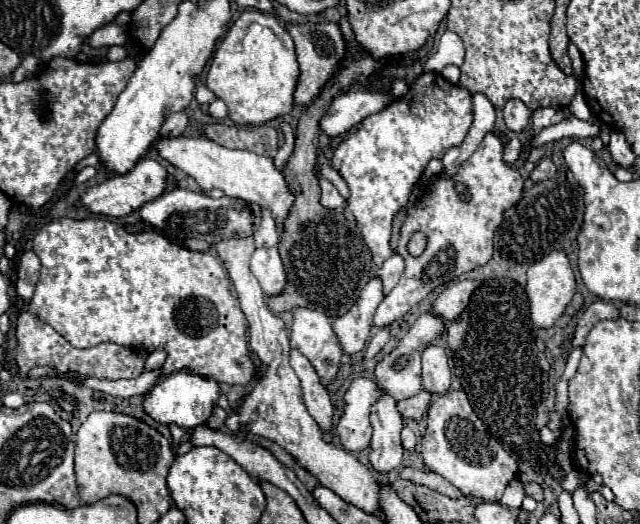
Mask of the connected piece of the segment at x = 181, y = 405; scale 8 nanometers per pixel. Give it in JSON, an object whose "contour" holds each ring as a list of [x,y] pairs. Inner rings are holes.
{"contour":[[[175,372],[171,376],[163,376],[151,388],[151,392],[145,394],[143,406],[145,406],[145,412],[153,420],[157,420],[161,424],[177,424],[181,428],[191,430],[191,428],[203,424],[211,416],[211,412],[219,400],[219,394],[221,392],[219,392],[217,380],[205,378],[201,374],[193,374],[193,372]]]}

